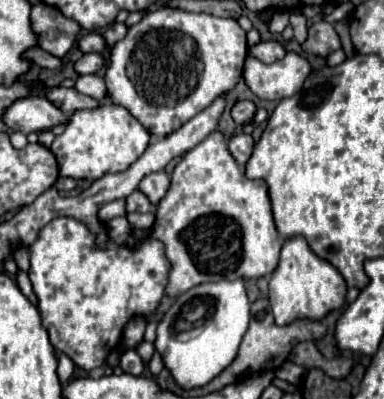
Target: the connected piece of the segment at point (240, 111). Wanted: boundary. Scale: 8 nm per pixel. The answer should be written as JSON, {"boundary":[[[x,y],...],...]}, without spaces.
{"boundary":[[[240,100],[232,106],[232,118],[234,118],[236,124],[250,122],[254,118],[254,112],[256,112],[256,106],[250,100]]]}

